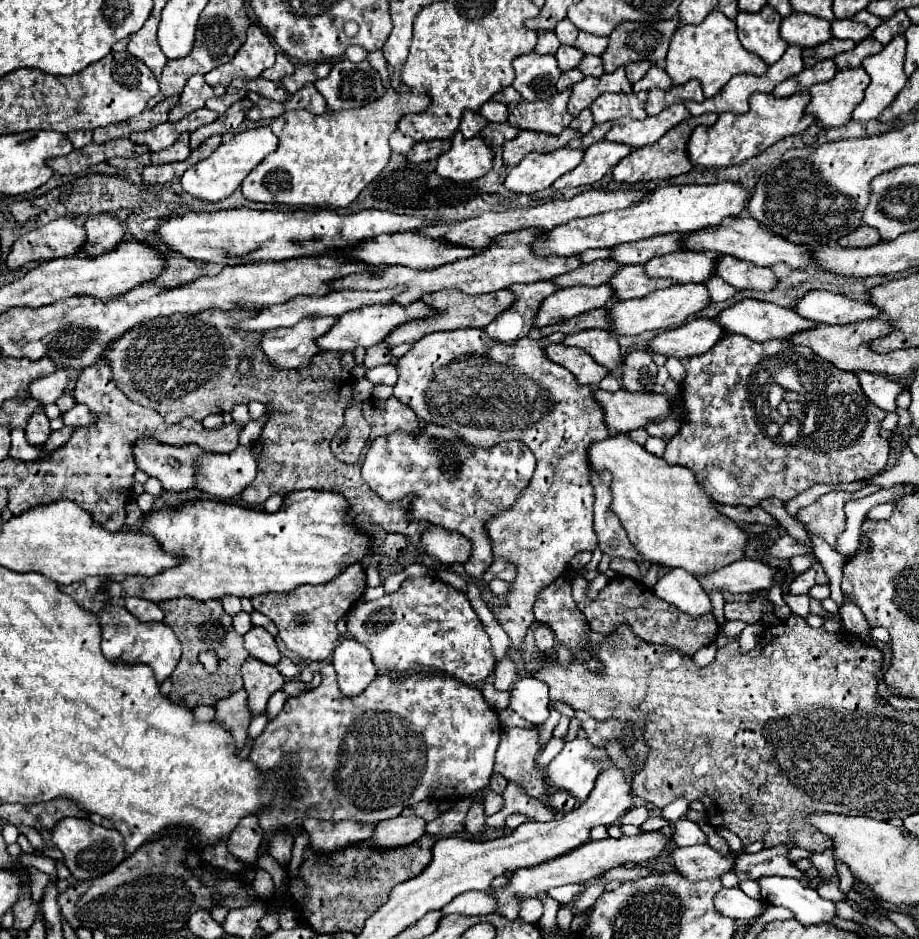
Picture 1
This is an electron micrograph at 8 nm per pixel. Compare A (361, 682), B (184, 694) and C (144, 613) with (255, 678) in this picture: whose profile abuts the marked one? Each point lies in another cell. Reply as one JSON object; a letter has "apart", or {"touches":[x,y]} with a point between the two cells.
{"A":"apart","B":{"touches":[240,672]},"C":"apart"}

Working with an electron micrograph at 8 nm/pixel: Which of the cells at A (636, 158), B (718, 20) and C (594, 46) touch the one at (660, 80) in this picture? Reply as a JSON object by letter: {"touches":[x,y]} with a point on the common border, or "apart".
{"A":"apart","B":{"touches":[668,76]},"C":"apart"}

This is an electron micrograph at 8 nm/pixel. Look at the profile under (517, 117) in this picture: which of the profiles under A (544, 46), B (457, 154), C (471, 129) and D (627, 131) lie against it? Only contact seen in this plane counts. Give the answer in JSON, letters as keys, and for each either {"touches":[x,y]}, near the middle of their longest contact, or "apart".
{"A":"apart","B":"apart","C":"apart","D":"apart"}

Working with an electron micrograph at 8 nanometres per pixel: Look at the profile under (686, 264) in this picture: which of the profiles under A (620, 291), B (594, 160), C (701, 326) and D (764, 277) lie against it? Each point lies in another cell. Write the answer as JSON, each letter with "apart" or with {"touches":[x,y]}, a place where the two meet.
{"A":{"touches":[656,278]},"B":"apart","C":"apart","D":{"touches":[713,263]}}

